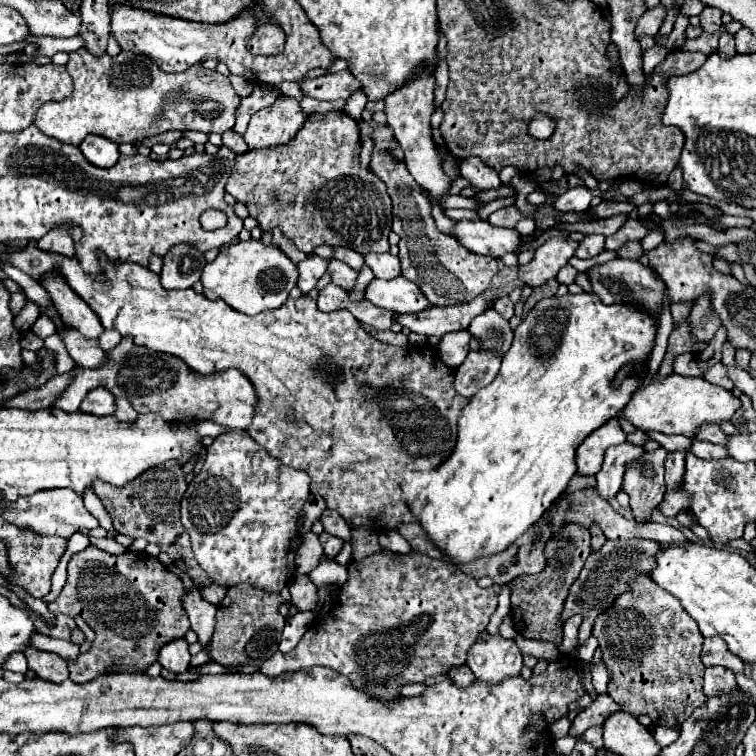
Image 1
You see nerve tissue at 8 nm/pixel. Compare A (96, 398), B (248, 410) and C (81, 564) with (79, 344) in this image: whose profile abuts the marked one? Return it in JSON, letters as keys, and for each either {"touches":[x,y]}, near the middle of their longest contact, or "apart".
{"A":"apart","B":{"touches":[94,368]},"C":"apart"}

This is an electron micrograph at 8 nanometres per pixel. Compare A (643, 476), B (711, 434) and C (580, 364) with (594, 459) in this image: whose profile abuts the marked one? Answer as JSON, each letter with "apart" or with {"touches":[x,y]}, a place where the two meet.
{"A":"apart","B":"apart","C":{"touches":[587,436]}}

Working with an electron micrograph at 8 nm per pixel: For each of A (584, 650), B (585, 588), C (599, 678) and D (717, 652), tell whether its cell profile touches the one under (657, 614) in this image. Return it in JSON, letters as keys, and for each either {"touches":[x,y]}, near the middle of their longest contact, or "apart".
{"A":{"touches":[597,640]},"B":{"touches":[616,598]},"C":{"touches":[609,676]},"D":{"touches":[700,653]}}

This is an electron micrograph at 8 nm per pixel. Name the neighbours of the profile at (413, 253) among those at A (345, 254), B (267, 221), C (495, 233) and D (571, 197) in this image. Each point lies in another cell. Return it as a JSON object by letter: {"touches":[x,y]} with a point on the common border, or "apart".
{"A":"apart","B":{"touches":[387,192]},"C":{"touches":[471,251]},"D":"apart"}

